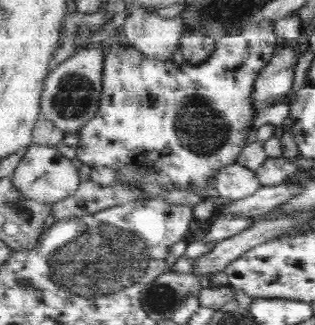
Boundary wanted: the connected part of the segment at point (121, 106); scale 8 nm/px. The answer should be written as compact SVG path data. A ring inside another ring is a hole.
M274 24L248 26L242 31L222 35L215 43L212 56L198 66L186 61L182 66L176 66L172 60L163 63L145 58L134 46L124 48L115 42L109 44L105 50L100 107L96 116L75 132L80 142L75 149L76 157L90 167L102 165L115 170L115 184L124 186L131 182L139 192L145 192L152 199L164 198L170 188L186 190L214 185L218 171L234 163L246 146L246 136L254 122L251 110L254 82L270 63L276 44Z

